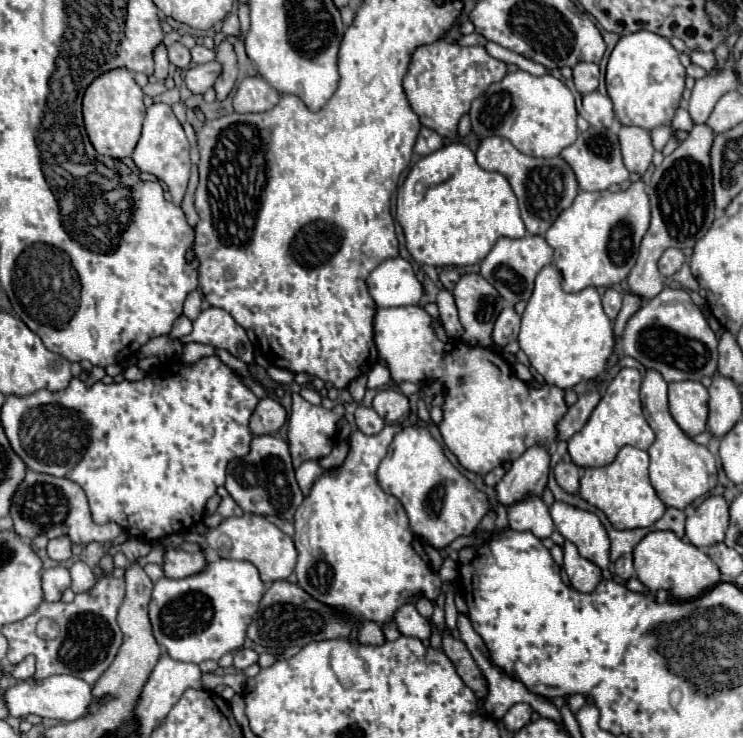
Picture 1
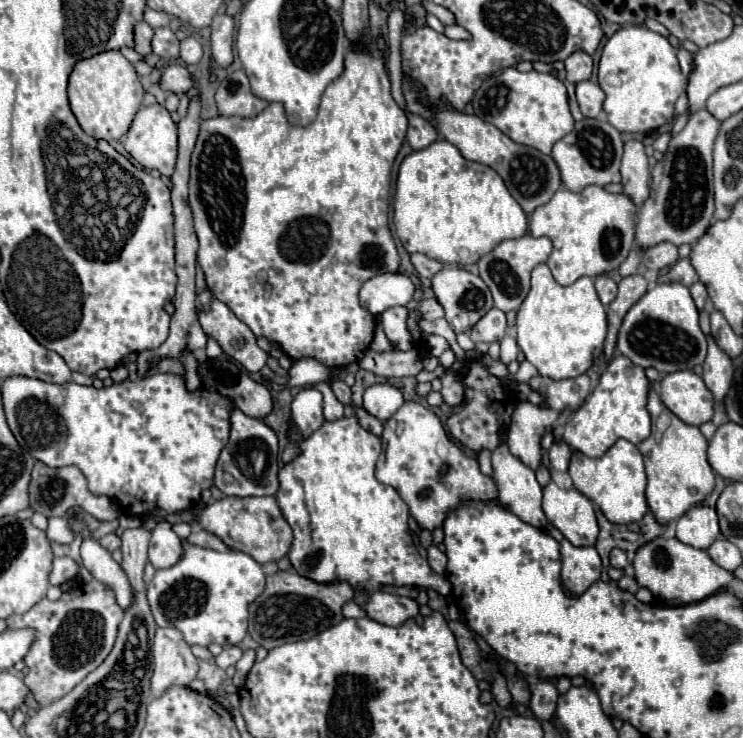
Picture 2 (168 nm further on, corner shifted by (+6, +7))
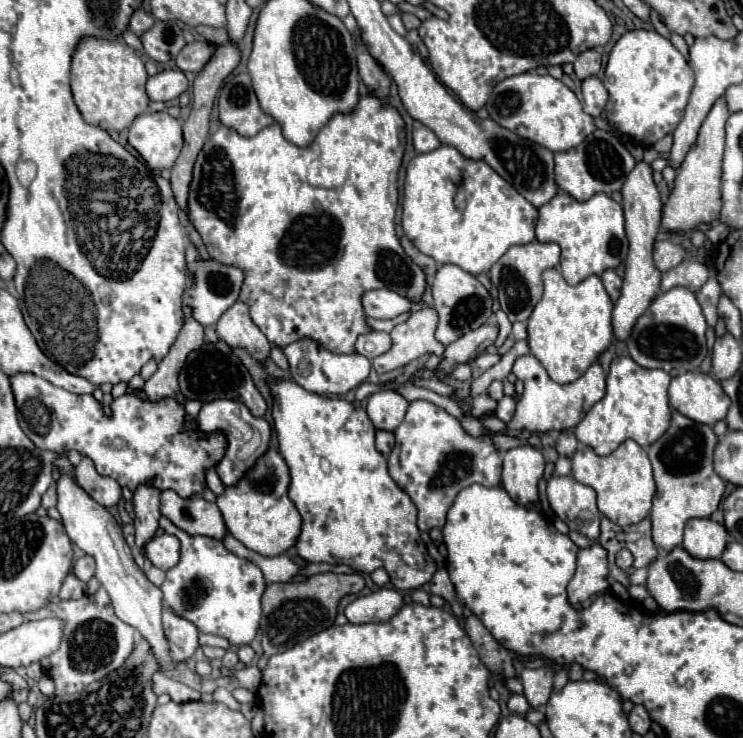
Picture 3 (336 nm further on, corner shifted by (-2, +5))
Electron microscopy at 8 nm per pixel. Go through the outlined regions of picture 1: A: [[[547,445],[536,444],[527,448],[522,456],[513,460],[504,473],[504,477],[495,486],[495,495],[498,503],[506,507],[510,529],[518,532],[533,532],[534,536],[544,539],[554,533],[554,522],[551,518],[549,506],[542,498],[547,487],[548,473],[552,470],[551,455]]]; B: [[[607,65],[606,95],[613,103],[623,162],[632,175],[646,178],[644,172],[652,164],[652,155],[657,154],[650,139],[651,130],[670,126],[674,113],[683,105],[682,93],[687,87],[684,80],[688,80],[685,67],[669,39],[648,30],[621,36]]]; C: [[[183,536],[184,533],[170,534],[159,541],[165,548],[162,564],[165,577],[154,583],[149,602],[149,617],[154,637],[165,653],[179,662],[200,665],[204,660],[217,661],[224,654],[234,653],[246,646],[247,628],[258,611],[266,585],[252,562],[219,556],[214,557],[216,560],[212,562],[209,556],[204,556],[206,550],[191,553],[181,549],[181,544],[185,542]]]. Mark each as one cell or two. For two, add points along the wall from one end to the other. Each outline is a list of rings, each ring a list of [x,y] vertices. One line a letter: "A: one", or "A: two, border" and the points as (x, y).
A: two, border (541, 495), (536, 492), (529, 492), (525, 496), (513, 500), (506, 507)
B: two, border (618, 126), (621, 124), (634, 125), (650, 131)
C: two, border (209, 559), (201, 570), (190, 575), (180, 578), (164, 577)

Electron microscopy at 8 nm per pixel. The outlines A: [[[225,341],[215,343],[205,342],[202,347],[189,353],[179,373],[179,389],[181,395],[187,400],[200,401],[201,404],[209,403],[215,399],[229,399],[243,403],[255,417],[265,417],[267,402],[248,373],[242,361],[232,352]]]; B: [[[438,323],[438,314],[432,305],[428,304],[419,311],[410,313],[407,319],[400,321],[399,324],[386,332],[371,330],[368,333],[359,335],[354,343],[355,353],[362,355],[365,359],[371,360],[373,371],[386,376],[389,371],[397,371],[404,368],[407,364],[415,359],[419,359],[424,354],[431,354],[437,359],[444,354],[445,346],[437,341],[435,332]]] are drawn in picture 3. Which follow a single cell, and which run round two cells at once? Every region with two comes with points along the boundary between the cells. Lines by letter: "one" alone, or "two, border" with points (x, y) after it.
A: one
B: two, border (388, 331), (392, 342), (391, 346), (371, 360)

